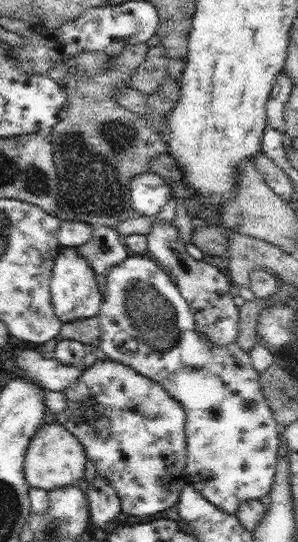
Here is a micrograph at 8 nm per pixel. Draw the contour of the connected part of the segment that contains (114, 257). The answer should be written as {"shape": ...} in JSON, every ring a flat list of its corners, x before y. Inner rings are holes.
{"shape":[[96,227,91,238,77,247,78,253,90,263,90,267,98,275,107,276,110,266,118,265,131,252,118,240,116,228]]}

